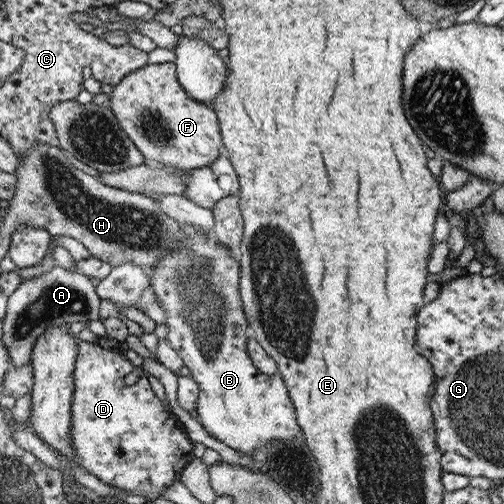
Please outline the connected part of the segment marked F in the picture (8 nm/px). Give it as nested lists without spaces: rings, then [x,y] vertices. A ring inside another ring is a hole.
[[[175,61],[146,64],[132,71],[114,85],[108,101],[112,103],[110,107],[113,116],[118,119],[122,130],[138,148],[144,160],[155,160],[179,171],[192,171],[213,164],[223,154],[223,141],[216,111],[212,106],[188,96],[178,82]]]

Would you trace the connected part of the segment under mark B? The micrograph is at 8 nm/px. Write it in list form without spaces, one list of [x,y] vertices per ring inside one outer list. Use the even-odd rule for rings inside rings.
[[[180,222],[187,234],[188,247],[166,253],[156,261],[149,277],[149,290],[155,293],[160,306],[166,312],[163,324],[168,326],[167,340],[174,352],[182,358],[193,379],[198,383],[196,411],[203,428],[212,436],[240,453],[251,455],[274,439],[291,441],[300,430],[295,416],[295,406],[280,374],[265,375],[256,368],[246,351],[248,322],[242,307],[239,291],[241,267],[231,250],[208,234],[192,225]]]

